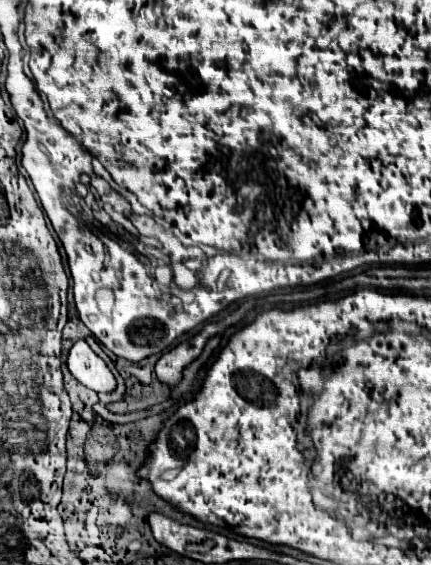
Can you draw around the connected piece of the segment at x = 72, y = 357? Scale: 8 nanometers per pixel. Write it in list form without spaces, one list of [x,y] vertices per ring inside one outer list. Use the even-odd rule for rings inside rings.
[[[84,339],[76,341],[70,349],[68,369],[82,385],[94,389],[96,393],[110,393],[116,389],[114,375],[108,371],[106,363],[90,349],[90,345]]]

